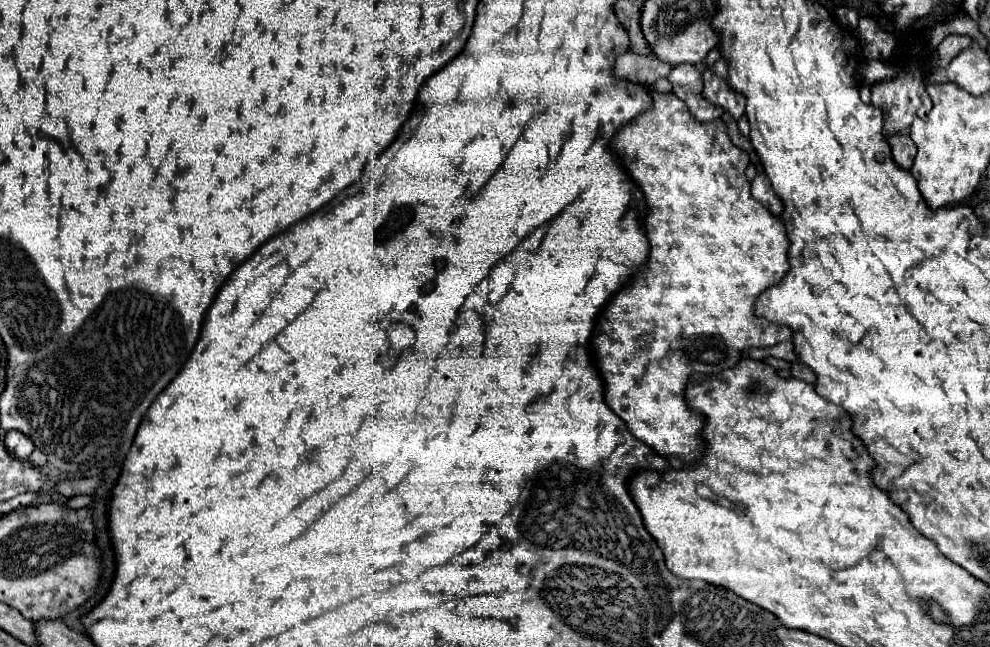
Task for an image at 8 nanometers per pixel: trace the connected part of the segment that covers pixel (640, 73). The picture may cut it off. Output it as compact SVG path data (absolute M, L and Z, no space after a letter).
M632 52L616 56L612 74L620 80L628 80L632 84L644 84L644 86L652 86L656 80L666 78L670 72L670 64L664 64L662 60L652 58L644 58L644 56L636 56Z

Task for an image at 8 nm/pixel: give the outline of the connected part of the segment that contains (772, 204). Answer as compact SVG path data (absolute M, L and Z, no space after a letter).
M758 172L756 178L750 182L750 192L752 192L752 196L754 196L760 204L764 204L772 214L776 214L776 216L782 214L784 206L782 206L780 198L772 192L770 180L768 180L768 176L766 176L764 172Z

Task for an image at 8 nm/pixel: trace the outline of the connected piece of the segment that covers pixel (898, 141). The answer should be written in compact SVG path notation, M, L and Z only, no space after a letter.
M896 134L896 136L890 136L888 138L888 144L892 148L892 158L894 162L902 168L902 170L908 170L912 166L912 160L916 156L916 144L910 140L910 136L902 136L902 134Z

